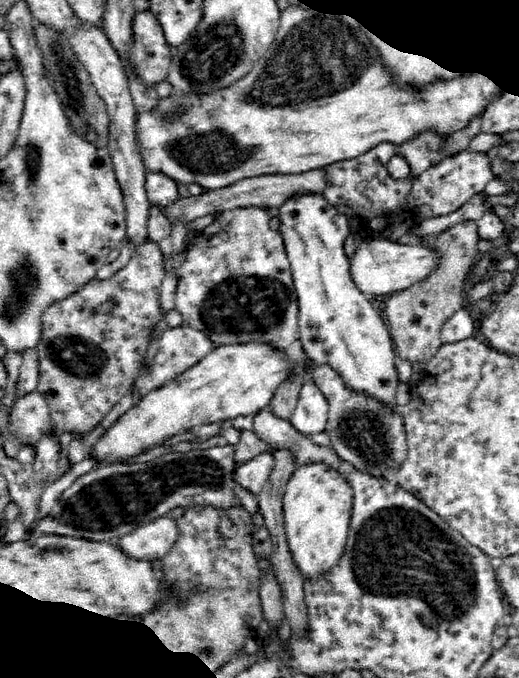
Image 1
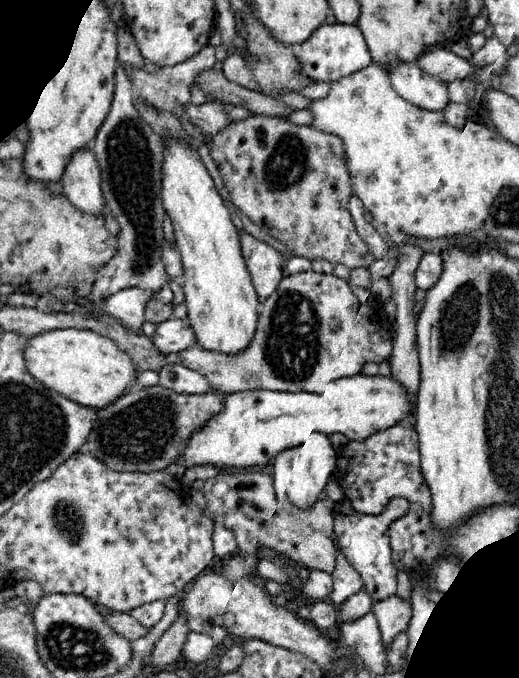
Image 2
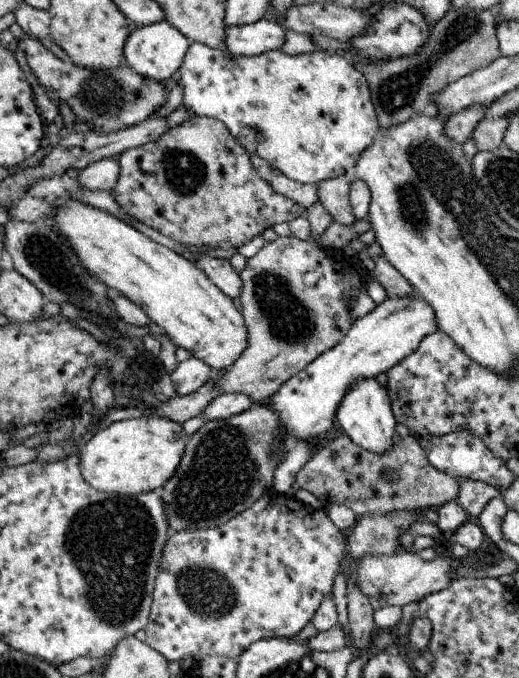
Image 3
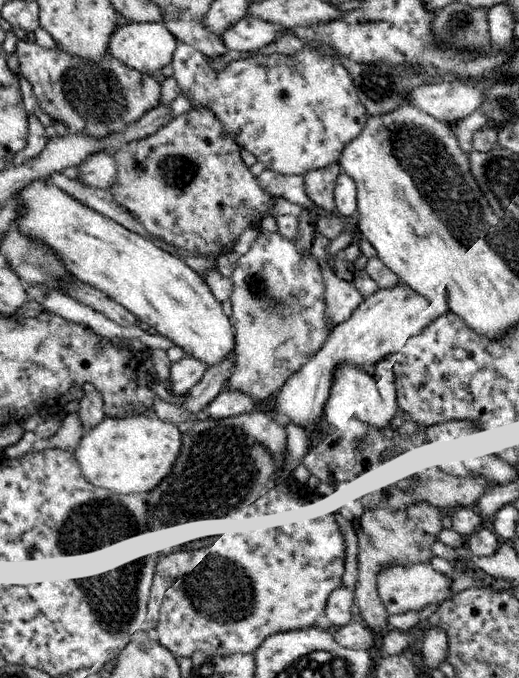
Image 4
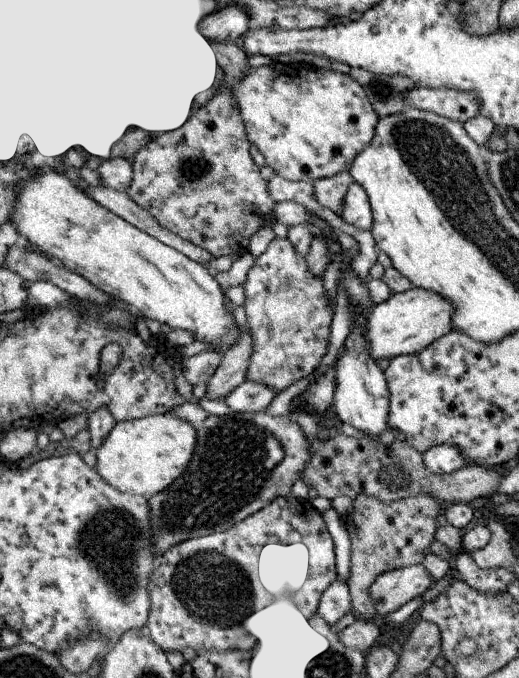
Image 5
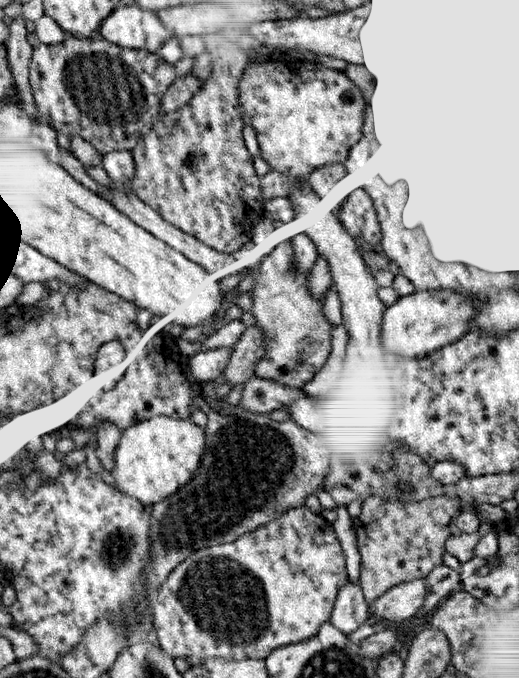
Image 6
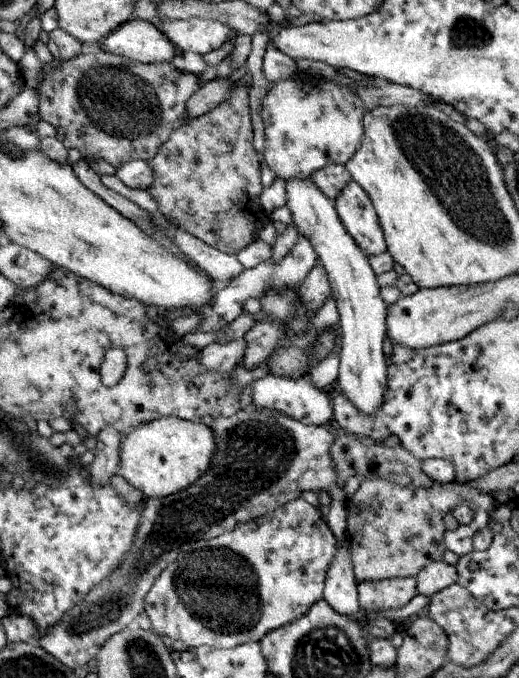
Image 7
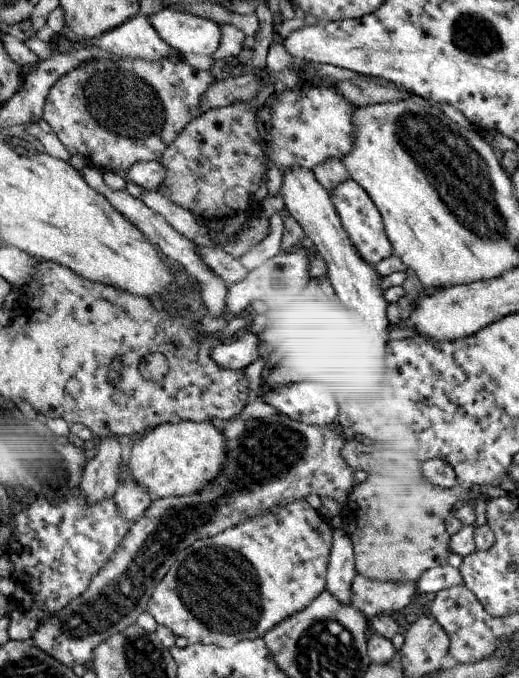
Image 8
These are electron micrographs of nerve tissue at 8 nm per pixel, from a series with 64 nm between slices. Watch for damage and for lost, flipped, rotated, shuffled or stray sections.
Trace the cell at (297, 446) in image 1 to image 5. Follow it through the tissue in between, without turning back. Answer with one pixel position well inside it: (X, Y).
(199, 369)

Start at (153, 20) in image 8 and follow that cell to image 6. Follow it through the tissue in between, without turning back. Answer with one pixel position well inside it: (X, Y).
(195, 20)

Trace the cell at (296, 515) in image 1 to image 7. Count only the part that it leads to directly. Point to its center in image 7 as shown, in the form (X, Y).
(169, 455)

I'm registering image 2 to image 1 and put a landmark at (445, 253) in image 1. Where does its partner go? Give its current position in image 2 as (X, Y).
(305, 532)

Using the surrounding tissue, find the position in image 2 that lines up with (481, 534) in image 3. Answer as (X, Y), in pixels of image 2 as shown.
(333, 619)

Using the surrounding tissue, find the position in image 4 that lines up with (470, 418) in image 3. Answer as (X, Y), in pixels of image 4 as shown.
(475, 401)

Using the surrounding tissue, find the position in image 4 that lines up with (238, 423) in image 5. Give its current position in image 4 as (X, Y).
(229, 426)

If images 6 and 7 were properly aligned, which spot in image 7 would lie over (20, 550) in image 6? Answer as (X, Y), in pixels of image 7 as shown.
(11, 537)

